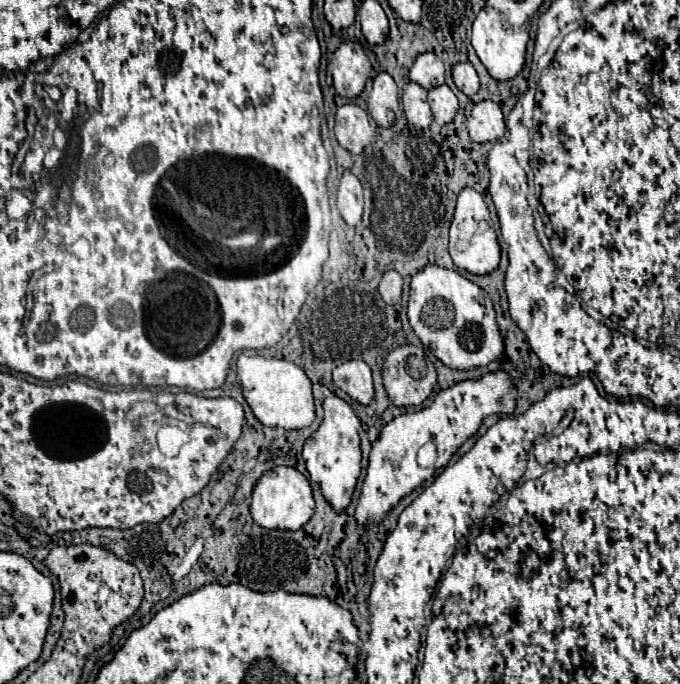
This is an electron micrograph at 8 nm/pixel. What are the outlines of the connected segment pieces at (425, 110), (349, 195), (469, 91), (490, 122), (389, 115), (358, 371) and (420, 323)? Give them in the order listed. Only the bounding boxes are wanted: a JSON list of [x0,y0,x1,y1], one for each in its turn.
[[402,83,432,129],[338,171,364,227],[452,61,480,95],[466,101,506,143],[368,73,400,127],[334,361,374,405],[408,265,504,371]]

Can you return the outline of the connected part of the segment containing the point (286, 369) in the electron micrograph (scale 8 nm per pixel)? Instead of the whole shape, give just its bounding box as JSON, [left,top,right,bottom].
[236,355,316,429]

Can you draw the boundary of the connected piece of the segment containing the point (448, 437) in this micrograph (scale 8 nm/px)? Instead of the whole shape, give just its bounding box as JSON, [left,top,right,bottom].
[356,371,516,527]

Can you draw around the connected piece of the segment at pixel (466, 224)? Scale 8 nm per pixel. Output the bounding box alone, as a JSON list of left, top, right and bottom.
[450,187,500,275]

